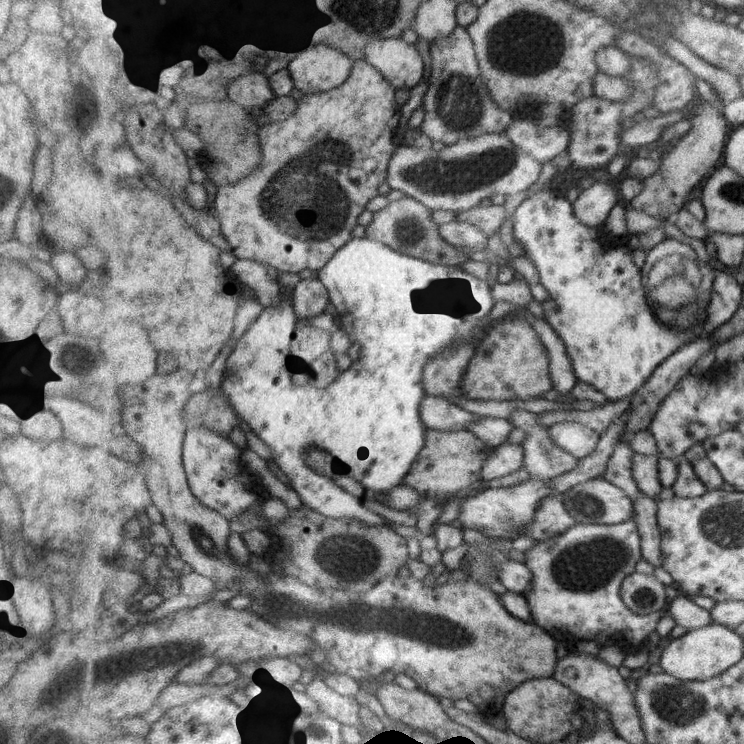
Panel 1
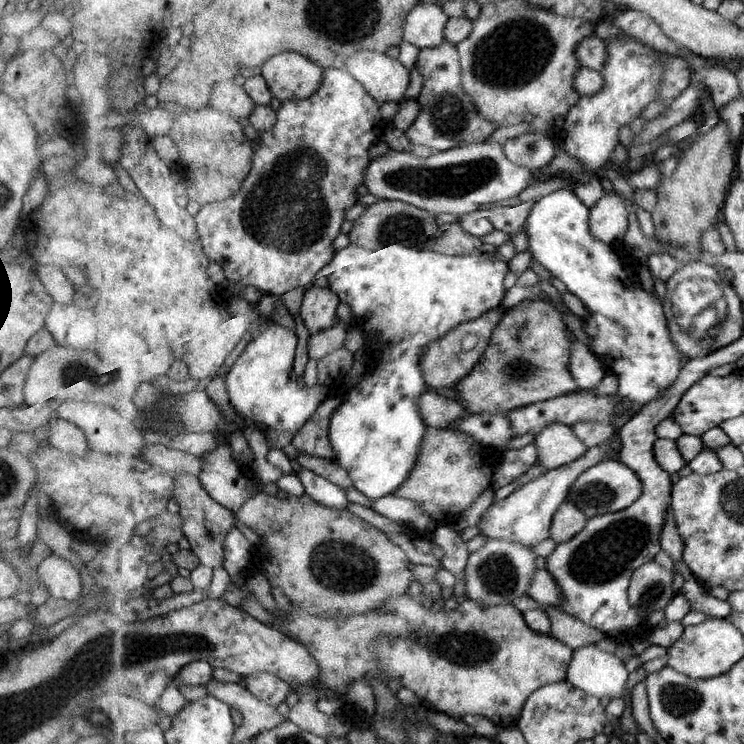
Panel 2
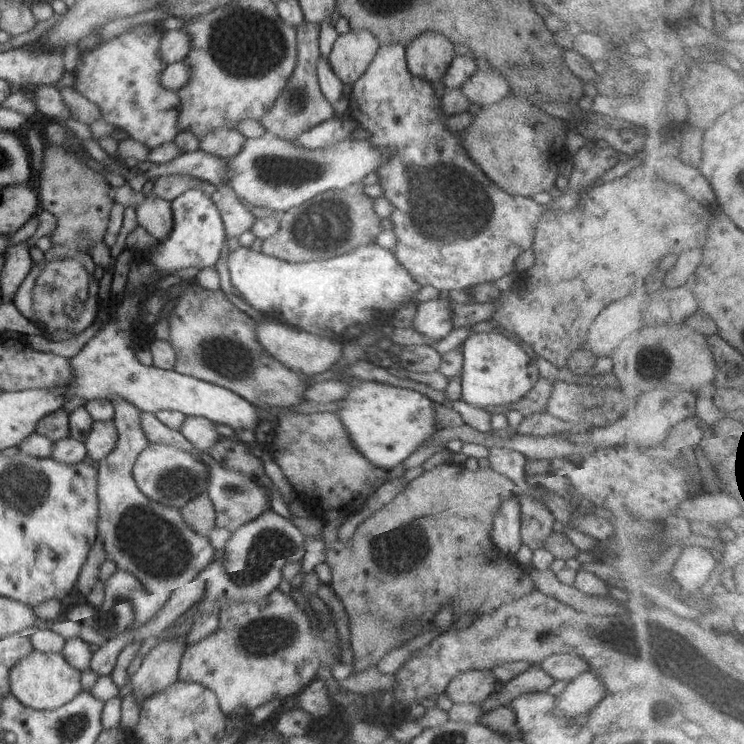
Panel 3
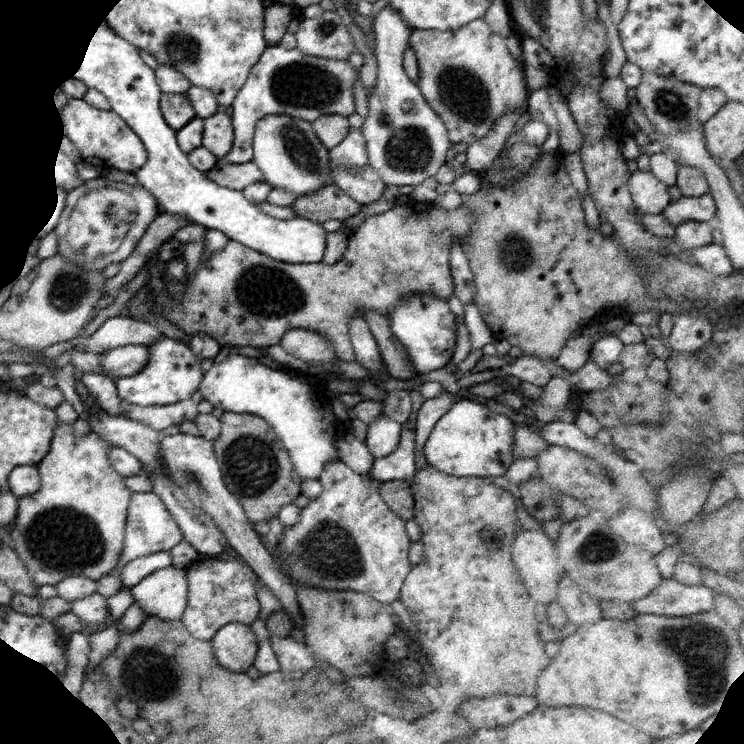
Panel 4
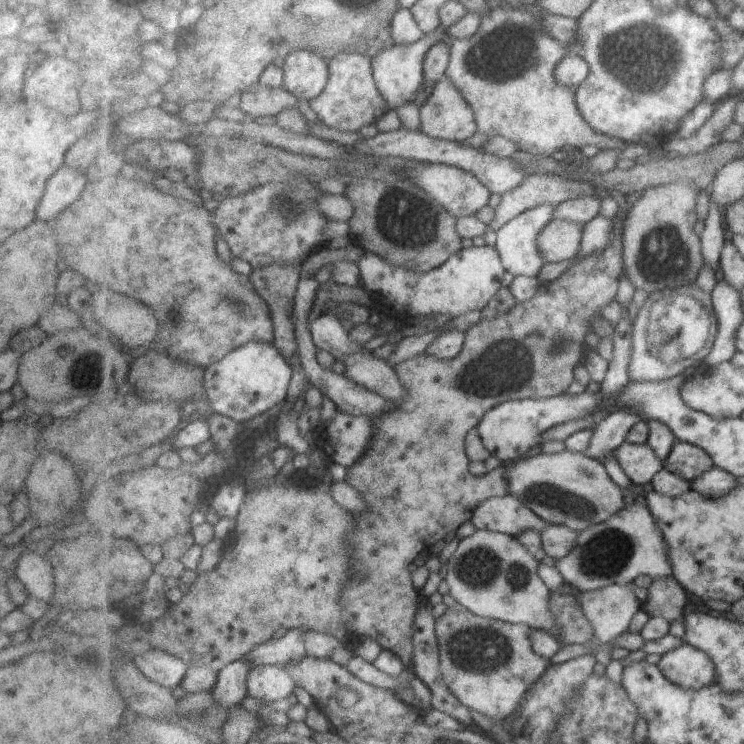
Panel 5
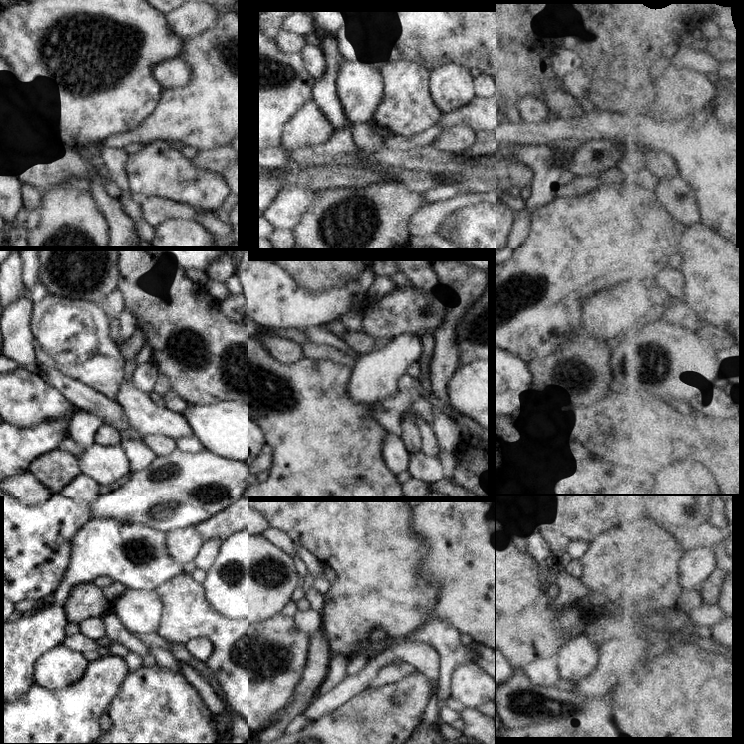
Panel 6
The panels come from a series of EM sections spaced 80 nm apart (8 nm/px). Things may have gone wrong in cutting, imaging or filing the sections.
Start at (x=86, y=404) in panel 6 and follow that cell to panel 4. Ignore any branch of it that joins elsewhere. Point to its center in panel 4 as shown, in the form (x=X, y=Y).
(x=236, y=175)

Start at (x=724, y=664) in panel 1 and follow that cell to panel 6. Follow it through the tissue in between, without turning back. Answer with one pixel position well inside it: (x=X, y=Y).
(x=57, y=669)

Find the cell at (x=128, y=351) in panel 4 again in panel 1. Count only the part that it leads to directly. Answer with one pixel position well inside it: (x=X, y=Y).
(x=593, y=207)

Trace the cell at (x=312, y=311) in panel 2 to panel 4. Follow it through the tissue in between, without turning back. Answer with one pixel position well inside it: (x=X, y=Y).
(x=382, y=436)

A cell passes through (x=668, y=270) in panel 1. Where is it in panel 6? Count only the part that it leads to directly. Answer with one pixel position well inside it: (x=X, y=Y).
(x=76, y=339)

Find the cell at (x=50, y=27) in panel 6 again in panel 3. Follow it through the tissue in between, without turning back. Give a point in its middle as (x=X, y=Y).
(x=119, y=75)

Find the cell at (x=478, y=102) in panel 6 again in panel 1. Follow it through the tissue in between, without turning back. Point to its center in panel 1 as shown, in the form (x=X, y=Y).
(x=252, y=91)

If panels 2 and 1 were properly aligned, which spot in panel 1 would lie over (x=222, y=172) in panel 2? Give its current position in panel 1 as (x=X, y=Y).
(x=244, y=163)

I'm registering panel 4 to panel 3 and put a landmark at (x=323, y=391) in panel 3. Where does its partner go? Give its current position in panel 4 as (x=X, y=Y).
(x=351, y=317)

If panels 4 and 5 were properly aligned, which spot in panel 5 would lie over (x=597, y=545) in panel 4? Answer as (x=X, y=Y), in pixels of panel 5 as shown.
(x=88, y=376)

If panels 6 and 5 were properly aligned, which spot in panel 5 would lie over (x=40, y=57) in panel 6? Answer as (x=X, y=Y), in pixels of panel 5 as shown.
(x=692, y=59)

